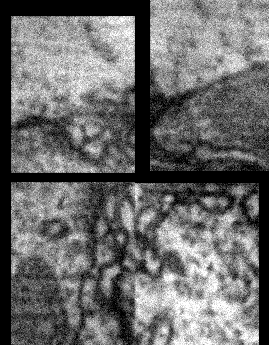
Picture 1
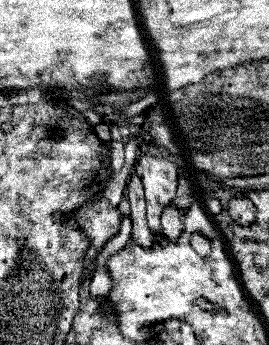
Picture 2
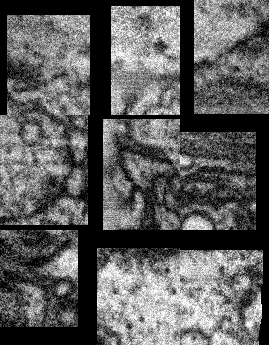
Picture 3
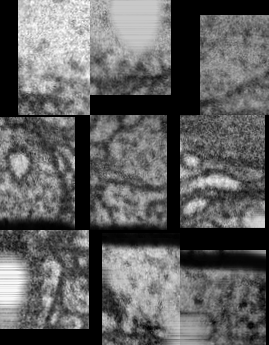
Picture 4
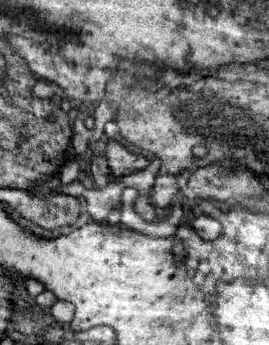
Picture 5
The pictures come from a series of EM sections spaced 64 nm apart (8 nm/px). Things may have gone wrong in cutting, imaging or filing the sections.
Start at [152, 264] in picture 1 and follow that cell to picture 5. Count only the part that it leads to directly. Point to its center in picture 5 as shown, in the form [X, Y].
[143, 206]

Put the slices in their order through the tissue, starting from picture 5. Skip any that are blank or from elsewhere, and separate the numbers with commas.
5, 3, 4, 2, 1

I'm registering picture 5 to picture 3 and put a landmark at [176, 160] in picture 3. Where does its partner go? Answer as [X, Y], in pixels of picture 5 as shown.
[167, 164]

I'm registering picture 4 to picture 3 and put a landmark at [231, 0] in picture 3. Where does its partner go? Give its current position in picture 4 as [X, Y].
[236, 28]

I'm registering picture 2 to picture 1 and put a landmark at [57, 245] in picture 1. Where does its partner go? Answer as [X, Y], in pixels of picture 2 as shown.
[55, 227]

